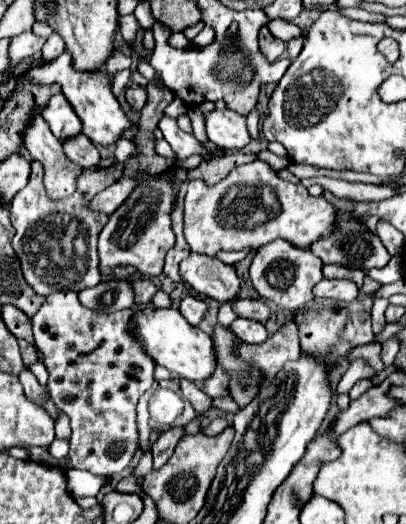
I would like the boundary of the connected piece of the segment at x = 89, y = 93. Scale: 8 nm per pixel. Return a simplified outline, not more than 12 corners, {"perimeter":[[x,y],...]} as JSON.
{"perimeter":[[65,52],[29,72],[59,84],[99,146],[117,144],[135,124],[111,92],[105,70],[77,72]]}

